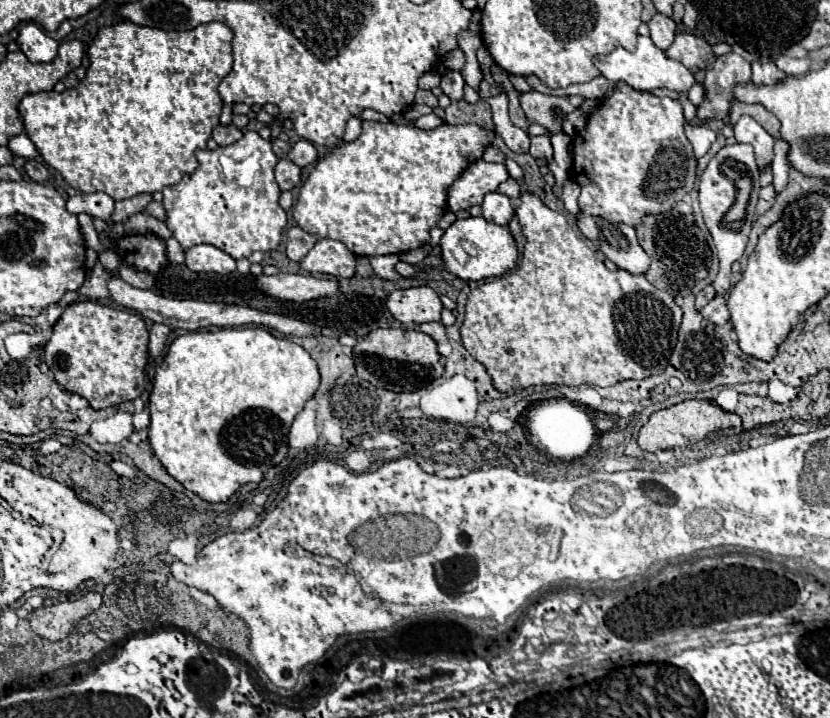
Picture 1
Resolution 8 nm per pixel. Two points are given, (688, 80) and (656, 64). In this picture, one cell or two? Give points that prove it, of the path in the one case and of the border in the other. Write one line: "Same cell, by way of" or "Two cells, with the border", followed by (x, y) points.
Same cell, by way of (685, 86)

